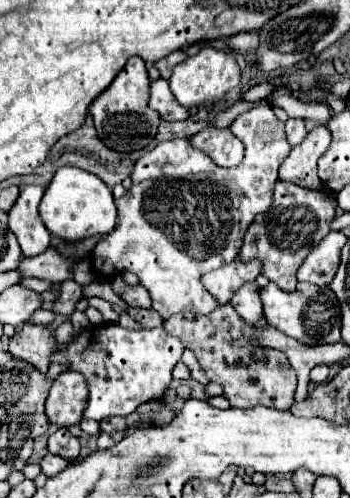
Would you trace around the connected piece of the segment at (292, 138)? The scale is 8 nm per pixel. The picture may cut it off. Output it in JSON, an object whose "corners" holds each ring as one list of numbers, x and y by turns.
{"corners":[[290,118,286,121,286,137,288,143,294,147,298,143,302,143,308,131,306,130,305,122,300,118]]}

